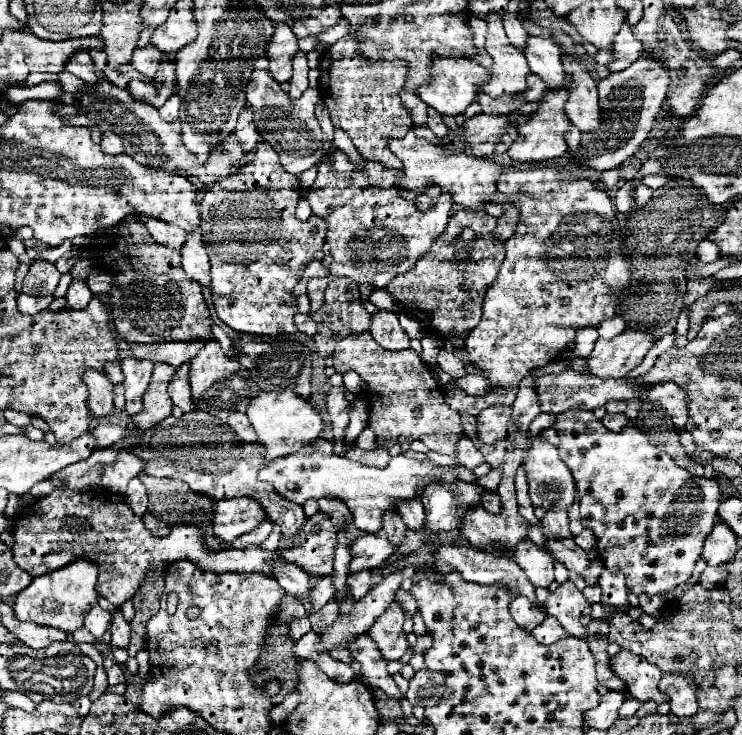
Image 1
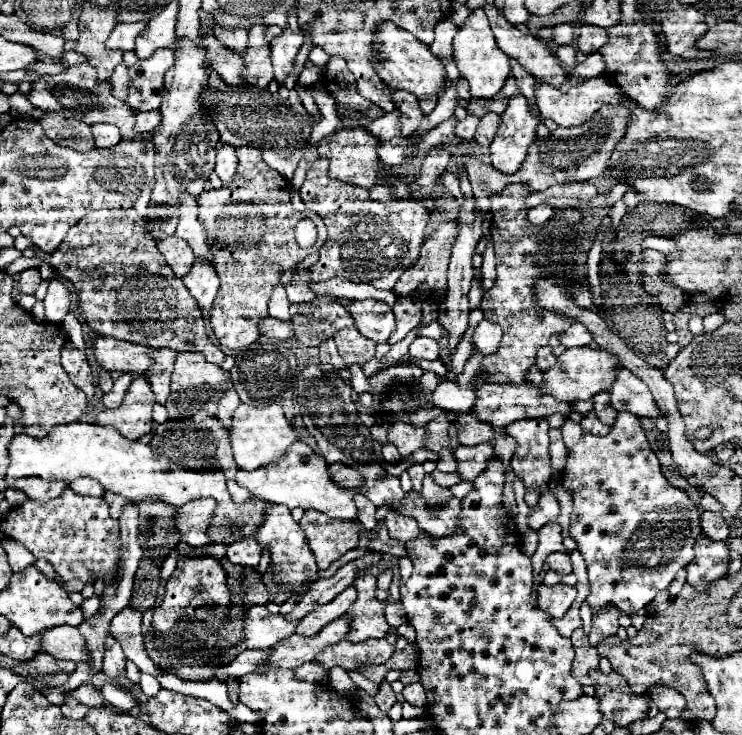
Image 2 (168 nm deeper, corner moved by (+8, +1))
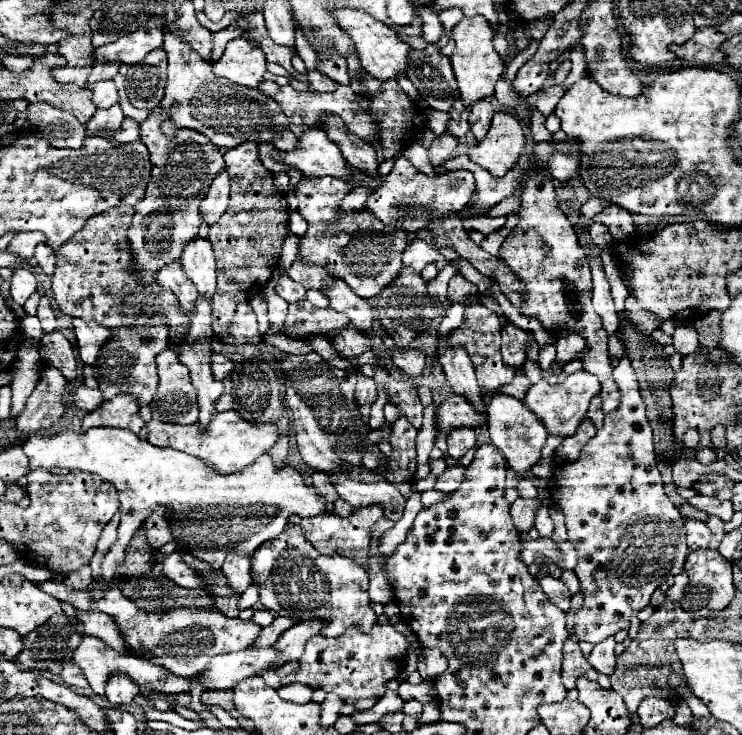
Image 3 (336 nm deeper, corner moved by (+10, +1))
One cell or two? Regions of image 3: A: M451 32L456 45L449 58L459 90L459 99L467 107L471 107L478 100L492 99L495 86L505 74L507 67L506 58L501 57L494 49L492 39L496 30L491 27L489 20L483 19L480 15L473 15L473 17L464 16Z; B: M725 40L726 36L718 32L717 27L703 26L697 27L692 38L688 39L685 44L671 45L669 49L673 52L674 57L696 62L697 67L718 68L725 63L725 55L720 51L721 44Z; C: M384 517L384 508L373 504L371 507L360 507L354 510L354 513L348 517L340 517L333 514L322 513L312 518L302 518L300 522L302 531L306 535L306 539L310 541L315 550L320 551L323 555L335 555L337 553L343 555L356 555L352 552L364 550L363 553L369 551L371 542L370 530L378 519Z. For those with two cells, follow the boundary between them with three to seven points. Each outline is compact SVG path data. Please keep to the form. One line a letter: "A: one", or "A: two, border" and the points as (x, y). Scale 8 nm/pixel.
A: one
B: one
C: one

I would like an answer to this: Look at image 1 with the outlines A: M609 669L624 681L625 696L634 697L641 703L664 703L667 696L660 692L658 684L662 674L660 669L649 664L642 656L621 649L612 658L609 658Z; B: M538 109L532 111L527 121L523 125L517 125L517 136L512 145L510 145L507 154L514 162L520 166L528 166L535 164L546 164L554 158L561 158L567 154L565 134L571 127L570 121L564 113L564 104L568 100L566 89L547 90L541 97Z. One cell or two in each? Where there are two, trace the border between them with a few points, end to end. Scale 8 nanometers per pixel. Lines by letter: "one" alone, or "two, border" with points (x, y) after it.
A: one
B: one

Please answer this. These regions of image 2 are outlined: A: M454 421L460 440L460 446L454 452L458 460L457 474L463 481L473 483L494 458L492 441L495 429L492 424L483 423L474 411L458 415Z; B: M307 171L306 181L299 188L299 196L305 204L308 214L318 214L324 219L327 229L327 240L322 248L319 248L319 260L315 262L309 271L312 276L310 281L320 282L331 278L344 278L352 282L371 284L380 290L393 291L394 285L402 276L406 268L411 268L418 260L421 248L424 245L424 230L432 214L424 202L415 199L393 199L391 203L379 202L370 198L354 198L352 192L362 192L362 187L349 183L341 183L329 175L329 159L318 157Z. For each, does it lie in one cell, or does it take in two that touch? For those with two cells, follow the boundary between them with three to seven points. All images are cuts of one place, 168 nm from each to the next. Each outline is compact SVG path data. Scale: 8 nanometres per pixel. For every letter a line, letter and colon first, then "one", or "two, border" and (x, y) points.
A: two, border (491, 443), (483, 441), (474, 445), (460, 445)
B: one

